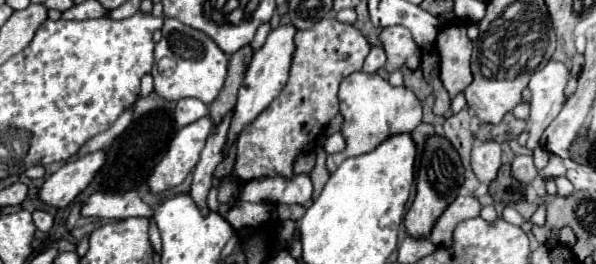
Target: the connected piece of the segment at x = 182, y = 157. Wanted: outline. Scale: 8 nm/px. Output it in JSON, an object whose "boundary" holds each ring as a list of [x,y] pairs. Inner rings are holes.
{"boundary":[[[200,118],[200,122],[192,122],[184,128],[180,128],[170,142],[164,158],[160,164],[154,166],[146,180],[146,188],[152,194],[160,194],[168,188],[174,188],[186,180],[186,176],[194,170],[200,152],[206,144],[208,134],[212,132],[212,122],[206,118]]]}

